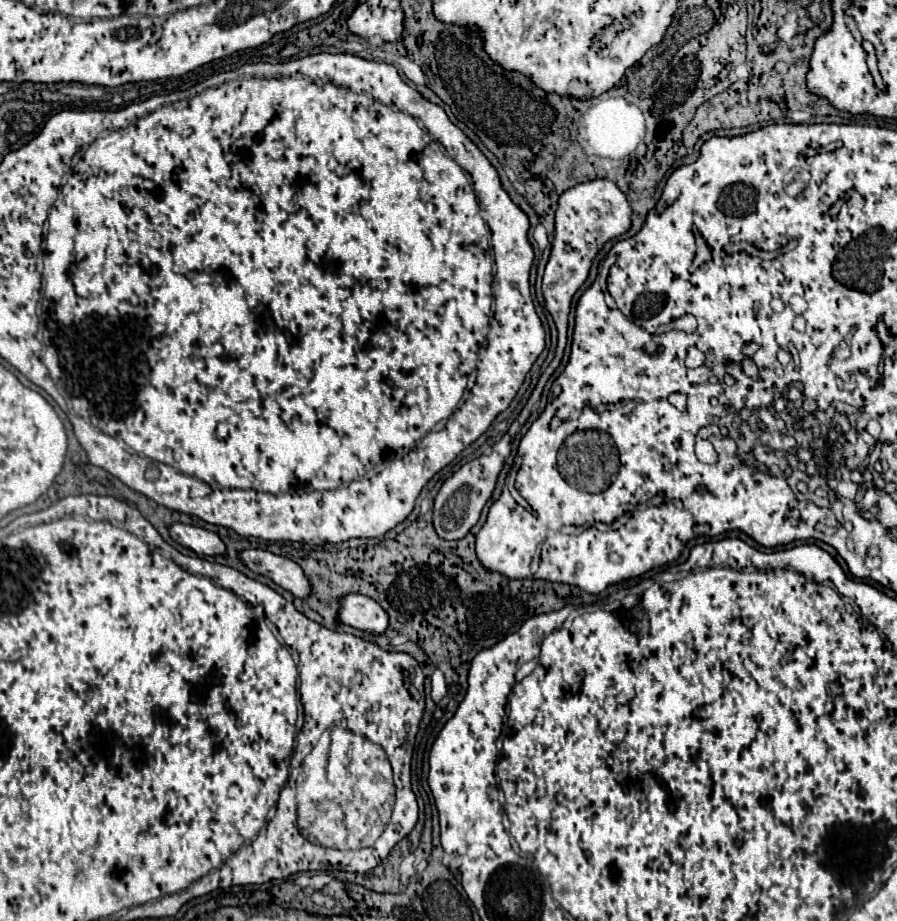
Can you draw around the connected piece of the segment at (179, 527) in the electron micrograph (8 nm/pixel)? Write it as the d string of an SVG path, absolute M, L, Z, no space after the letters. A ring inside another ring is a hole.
M171 524L169 536L181 544L183 548L193 550L199 556L217 556L225 552L225 544L215 532L209 532L199 526L187 526L187 524Z

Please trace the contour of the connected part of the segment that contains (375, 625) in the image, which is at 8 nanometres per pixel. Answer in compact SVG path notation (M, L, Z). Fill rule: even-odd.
M347 594L339 598L339 620L351 628L381 634L387 630L387 614L383 608L363 594Z

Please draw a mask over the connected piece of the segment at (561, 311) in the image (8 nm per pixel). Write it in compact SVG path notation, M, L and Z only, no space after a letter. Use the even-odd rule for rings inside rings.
M591 180L569 188L559 198L559 208L555 212L555 238L551 256L543 274L543 296L545 306L551 312L557 332L559 346L556 347L555 357L544 372L555 372L559 367L567 342L567 322L571 300L579 286L587 280L593 258L597 252L613 238L621 236L631 228L631 206L625 194L611 180Z

